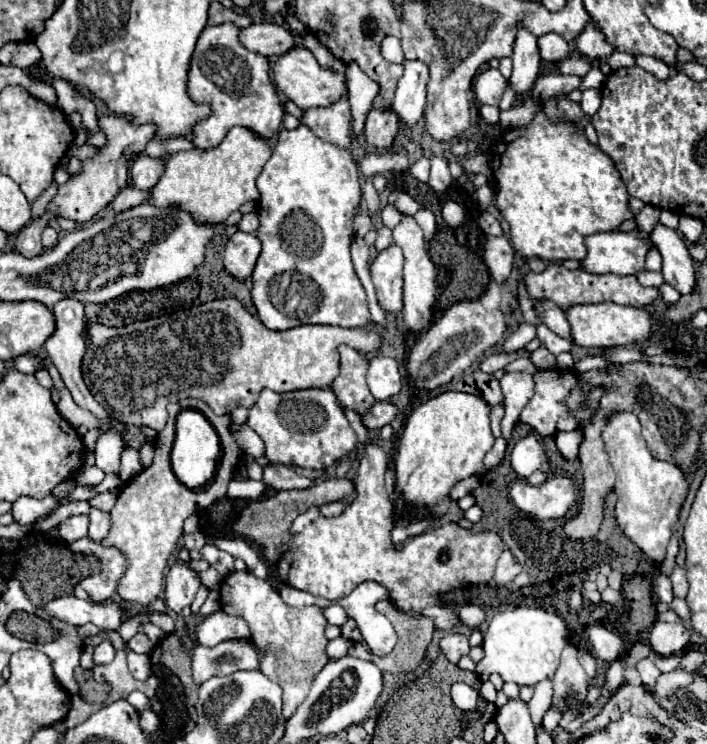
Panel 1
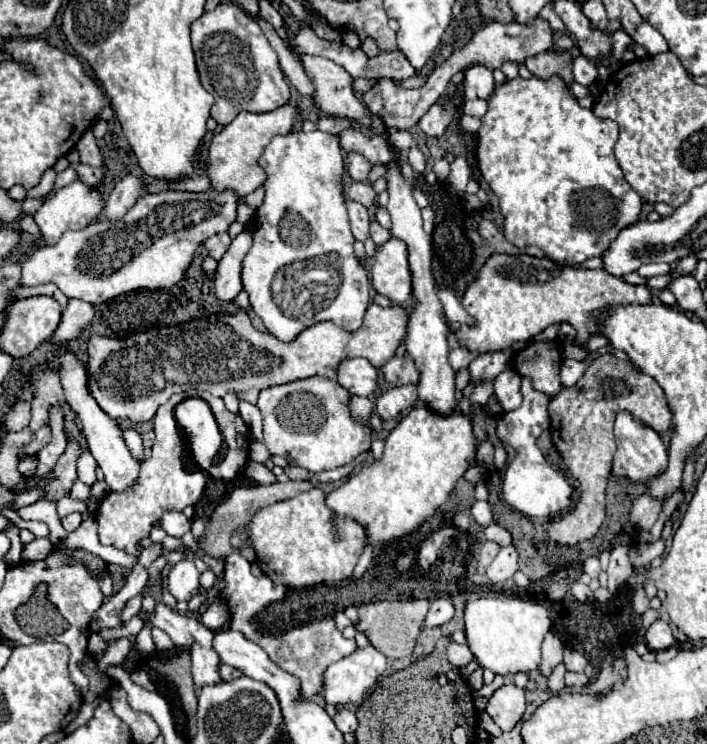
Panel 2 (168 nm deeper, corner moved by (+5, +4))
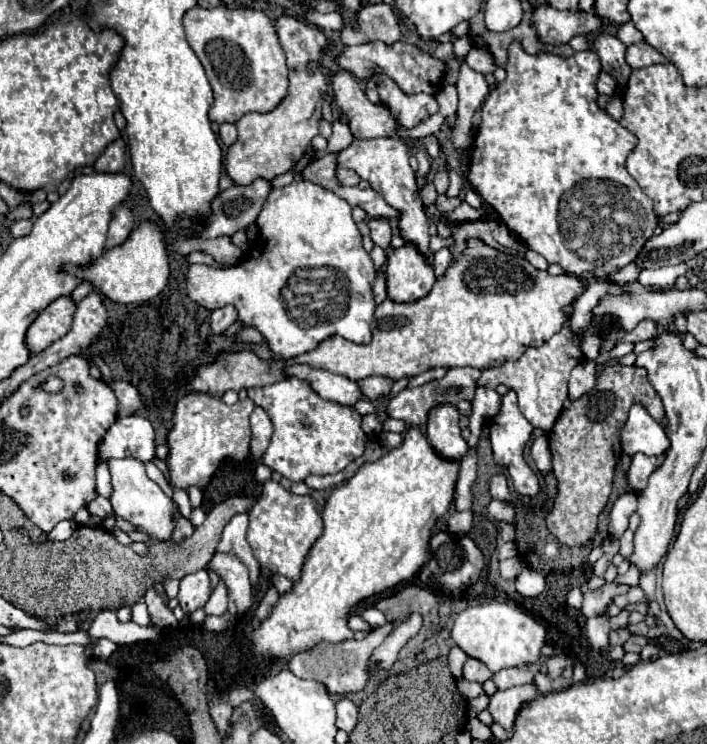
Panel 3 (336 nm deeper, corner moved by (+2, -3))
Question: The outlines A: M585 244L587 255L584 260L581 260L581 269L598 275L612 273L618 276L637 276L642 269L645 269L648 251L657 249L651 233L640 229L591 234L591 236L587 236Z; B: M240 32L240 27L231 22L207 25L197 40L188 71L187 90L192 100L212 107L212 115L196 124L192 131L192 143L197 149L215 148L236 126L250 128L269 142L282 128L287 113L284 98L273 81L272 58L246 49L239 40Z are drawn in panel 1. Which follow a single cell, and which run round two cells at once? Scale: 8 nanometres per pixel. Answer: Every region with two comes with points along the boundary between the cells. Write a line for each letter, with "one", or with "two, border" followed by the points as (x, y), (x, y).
A: one
B: one

